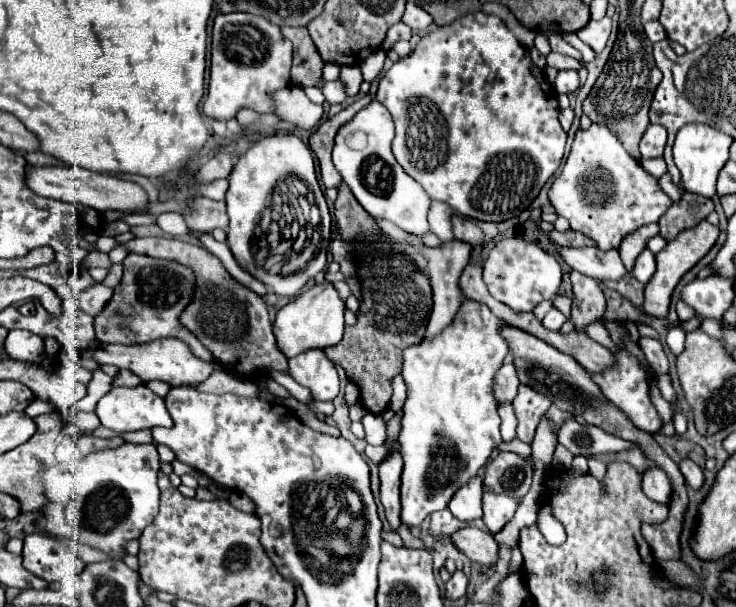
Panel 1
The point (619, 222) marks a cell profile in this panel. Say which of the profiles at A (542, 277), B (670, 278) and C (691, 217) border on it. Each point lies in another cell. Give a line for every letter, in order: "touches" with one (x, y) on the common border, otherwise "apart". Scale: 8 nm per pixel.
A: apart
B: apart
C: touches (666, 211)

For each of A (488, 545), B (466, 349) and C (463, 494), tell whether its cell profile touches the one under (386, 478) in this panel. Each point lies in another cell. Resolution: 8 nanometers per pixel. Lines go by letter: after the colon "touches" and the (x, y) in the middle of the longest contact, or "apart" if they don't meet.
A: apart
B: touches (400, 478)
C: apart

